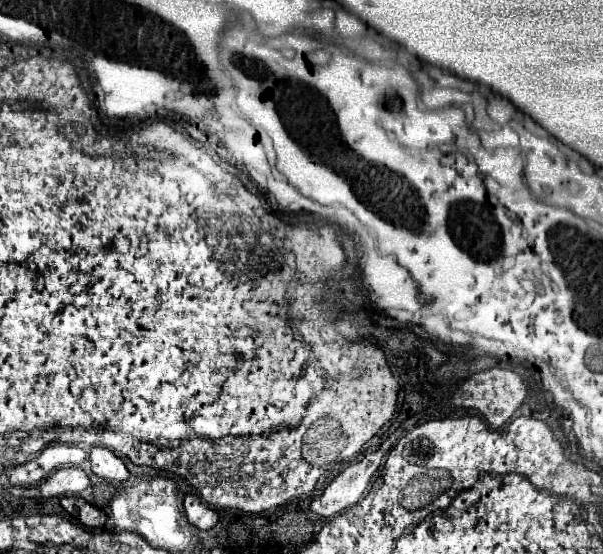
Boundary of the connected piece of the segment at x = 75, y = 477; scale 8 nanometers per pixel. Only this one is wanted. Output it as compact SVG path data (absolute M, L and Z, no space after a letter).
M59 469L39 485L43 497L69 497L79 495L89 487L89 477L83 469Z

